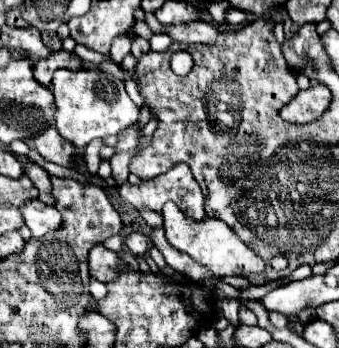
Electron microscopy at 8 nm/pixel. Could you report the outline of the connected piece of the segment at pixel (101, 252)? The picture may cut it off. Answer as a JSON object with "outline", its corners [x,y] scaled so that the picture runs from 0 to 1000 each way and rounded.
{"outline":[[[283,701],[283,713],[265,718],[260,736],[260,782],[271,799],[295,810],[324,810],[348,793],[348,776],[378,764],[366,747],[342,736],[342,724],[313,718],[301,701]]]}

